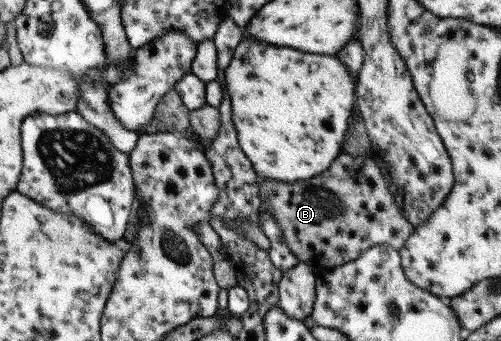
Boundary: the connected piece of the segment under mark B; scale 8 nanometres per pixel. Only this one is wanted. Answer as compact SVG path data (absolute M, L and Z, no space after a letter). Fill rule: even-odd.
M339 153L328 168L318 175L292 183L260 178L257 175L256 178L258 181L254 186L258 189L259 200L267 204L267 211L273 218L283 243L292 251L298 262L313 262L320 270L339 267L353 261L363 251L376 244L388 244L398 251L414 229L396 208L379 166L367 156Z

